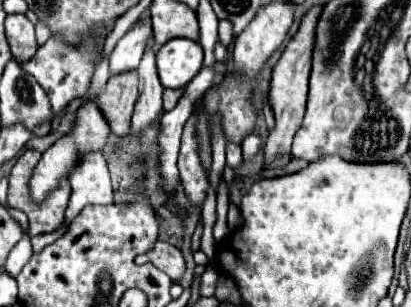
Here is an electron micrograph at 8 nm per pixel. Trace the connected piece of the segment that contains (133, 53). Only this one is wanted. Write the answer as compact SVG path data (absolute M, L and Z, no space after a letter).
M149 18L139 20L115 46L115 50L109 56L109 68L111 74L123 74L129 70L135 70L141 62L141 54L145 50L145 42L151 36Z

